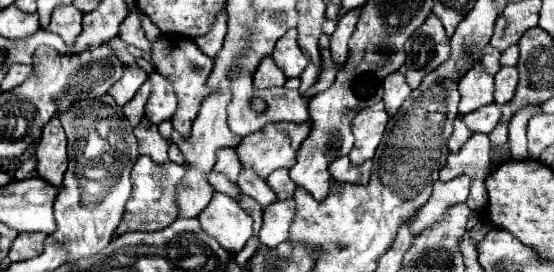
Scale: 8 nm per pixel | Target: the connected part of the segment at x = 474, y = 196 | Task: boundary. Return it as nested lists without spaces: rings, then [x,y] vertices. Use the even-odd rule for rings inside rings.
[[[473,133],[457,155],[447,157],[445,167],[439,171],[441,181],[459,175],[471,177],[471,193],[467,203],[473,211],[481,211],[485,207],[485,177],[491,171],[489,151],[491,151],[489,137],[485,133]]]

